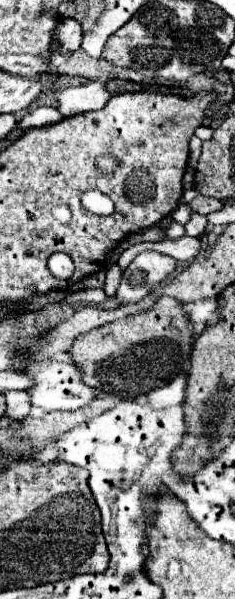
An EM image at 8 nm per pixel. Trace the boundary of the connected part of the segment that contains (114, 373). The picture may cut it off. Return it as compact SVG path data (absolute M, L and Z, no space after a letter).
M165 296L159 298L147 312L139 312L79 334L71 344L69 356L81 370L81 378L87 386L117 396L139 396L171 382L179 372L183 372L189 352L191 324L181 310L181 302Z

